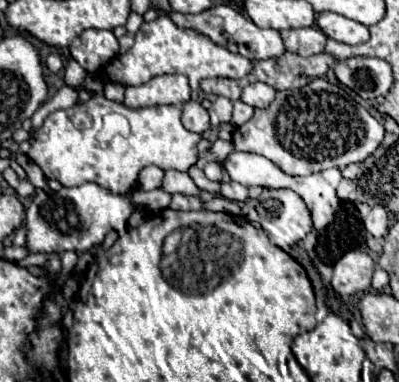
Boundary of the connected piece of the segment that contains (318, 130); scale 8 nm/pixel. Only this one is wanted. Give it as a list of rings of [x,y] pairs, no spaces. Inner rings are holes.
[[[315,78],[299,90],[277,92],[269,108],[257,108],[251,120],[235,128],[233,146],[241,152],[263,154],[287,174],[305,176],[331,166],[363,162],[377,150],[383,134],[383,126],[343,88]]]

